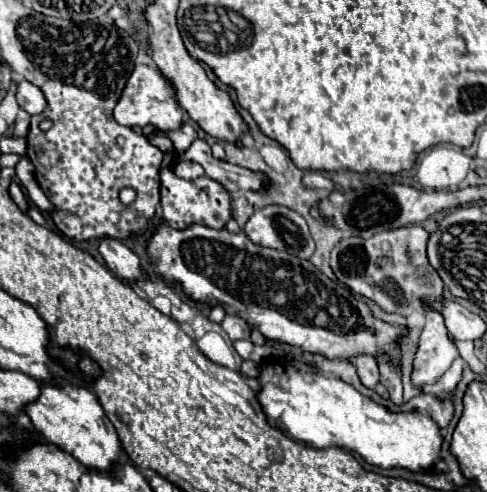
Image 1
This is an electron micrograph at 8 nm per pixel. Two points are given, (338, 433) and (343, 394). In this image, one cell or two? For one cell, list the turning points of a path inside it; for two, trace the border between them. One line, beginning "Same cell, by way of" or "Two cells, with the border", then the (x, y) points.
Same cell, by way of (339, 427), (345, 408)

